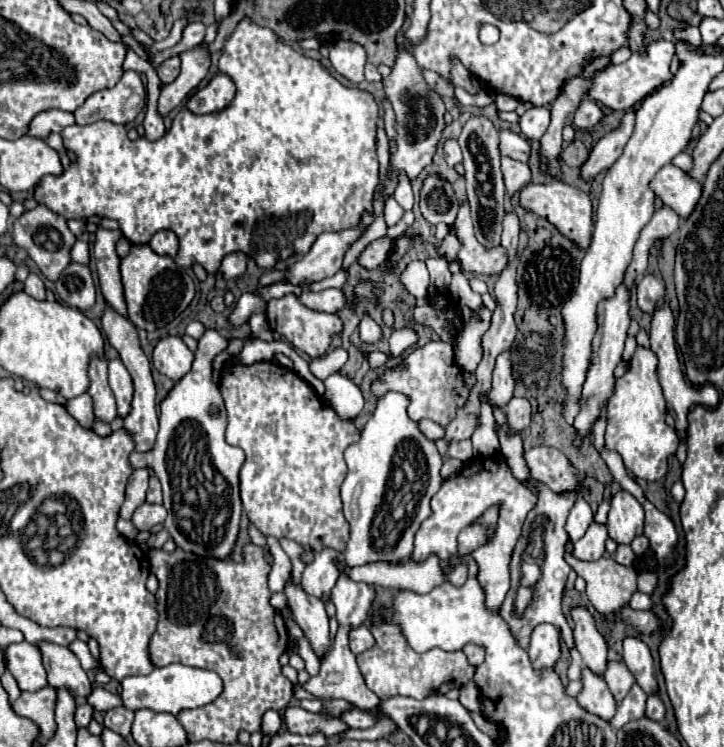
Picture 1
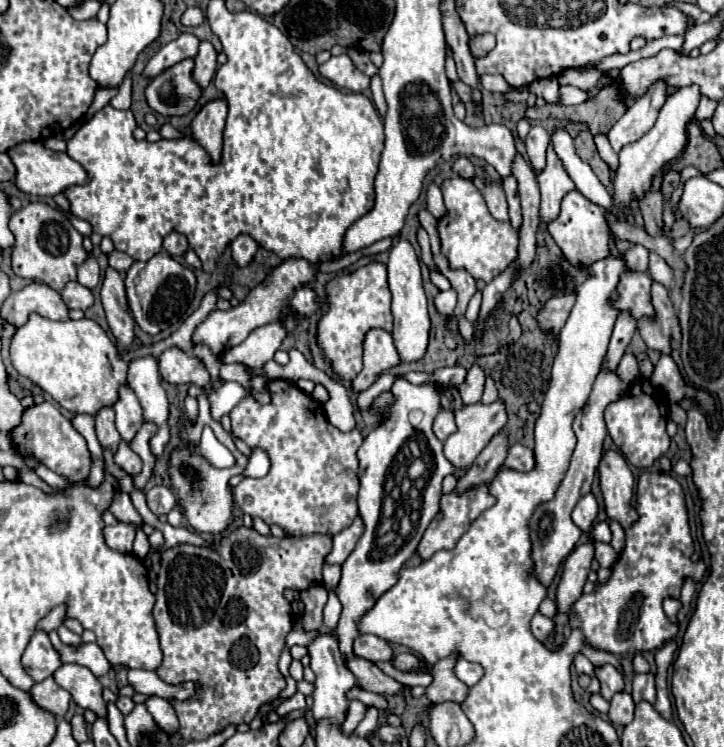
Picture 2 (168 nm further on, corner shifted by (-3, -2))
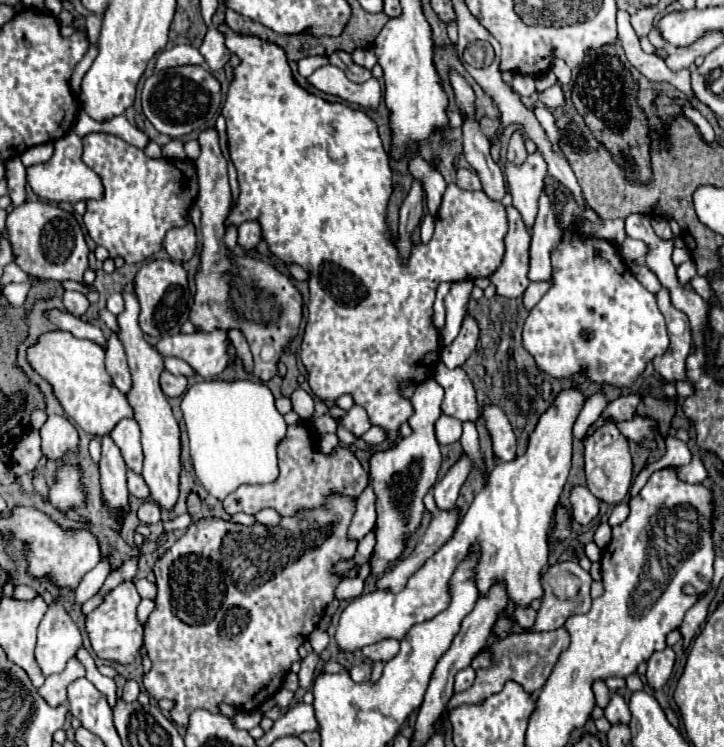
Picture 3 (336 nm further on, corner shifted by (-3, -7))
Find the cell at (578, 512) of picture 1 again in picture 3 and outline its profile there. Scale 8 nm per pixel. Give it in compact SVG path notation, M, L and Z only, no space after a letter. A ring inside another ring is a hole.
M574 486L570 502L572 502L572 518L578 524L586 526L592 522L592 518L598 516L598 498L588 488Z

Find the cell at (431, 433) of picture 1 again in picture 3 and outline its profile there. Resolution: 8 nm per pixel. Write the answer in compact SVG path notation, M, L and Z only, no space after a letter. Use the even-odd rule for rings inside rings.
M442 414L438 418L438 422L436 422L436 438L438 438L438 442L440 444L452 444L452 442L458 442L460 436L462 436L460 420Z

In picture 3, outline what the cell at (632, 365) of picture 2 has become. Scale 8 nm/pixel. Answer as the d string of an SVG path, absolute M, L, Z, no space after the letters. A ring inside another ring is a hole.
M610 420L604 422L600 428L596 428L592 434L588 434L584 440L586 448L586 480L588 480L588 490L598 498L604 500L610 506L616 506L624 502L630 494L630 484L632 484L632 458L628 450L628 440L618 432L616 424Z

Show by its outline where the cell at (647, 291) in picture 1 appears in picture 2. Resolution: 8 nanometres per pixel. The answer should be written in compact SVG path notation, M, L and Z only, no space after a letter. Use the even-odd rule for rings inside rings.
M660 283L652 285L652 305L656 309L656 321L640 319L638 331L640 331L642 339L646 341L648 349L670 355L672 341L680 343L680 327L678 327L676 309L670 301L670 293Z

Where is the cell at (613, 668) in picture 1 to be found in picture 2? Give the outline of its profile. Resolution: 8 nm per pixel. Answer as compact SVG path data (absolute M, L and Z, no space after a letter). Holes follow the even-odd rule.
M616 693L614 699L610 701L610 711L608 717L614 725L628 725L634 717L634 701L630 693Z

